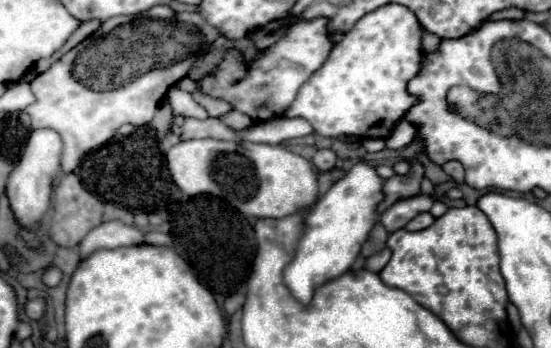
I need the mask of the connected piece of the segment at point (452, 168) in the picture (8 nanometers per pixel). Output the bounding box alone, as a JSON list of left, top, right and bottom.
[442,161,464,183]

